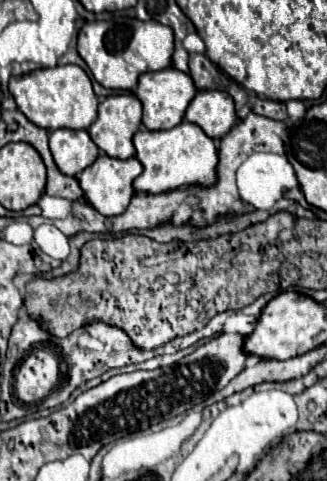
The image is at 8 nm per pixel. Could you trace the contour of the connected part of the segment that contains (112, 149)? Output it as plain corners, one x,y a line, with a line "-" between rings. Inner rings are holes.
134,94
108,96
98,106
98,120
88,134
110,158
132,158
136,154
132,136
140,128
140,116
142,104

